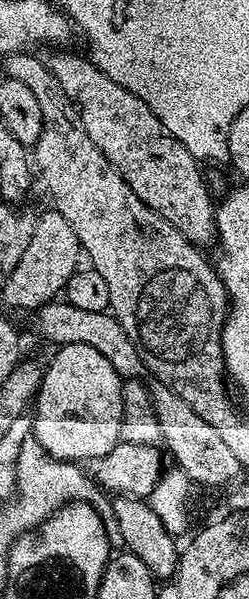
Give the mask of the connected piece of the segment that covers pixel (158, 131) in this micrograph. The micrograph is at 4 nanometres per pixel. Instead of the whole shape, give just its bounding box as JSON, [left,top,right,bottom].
[44,49,216,244]

